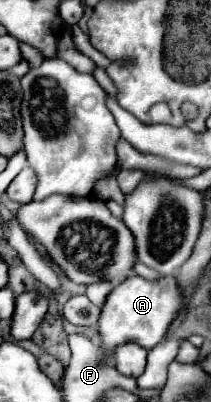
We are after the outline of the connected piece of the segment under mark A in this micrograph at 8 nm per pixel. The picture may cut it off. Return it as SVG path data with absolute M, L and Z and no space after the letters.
M132 275L108 295L106 305L102 307L98 323L102 347L106 351L114 351L114 347L122 343L138 343L150 350L166 339L172 321L180 315L182 309L182 287L178 287L178 281L174 277L158 277L154 281L148 281L144 277Z

